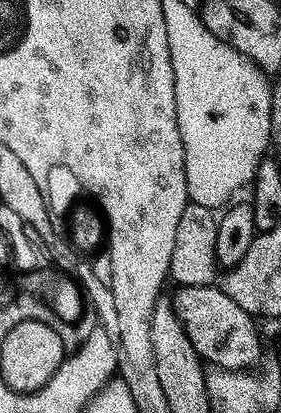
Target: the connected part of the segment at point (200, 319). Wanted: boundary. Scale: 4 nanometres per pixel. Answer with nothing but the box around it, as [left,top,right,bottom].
[173,284,262,371]

